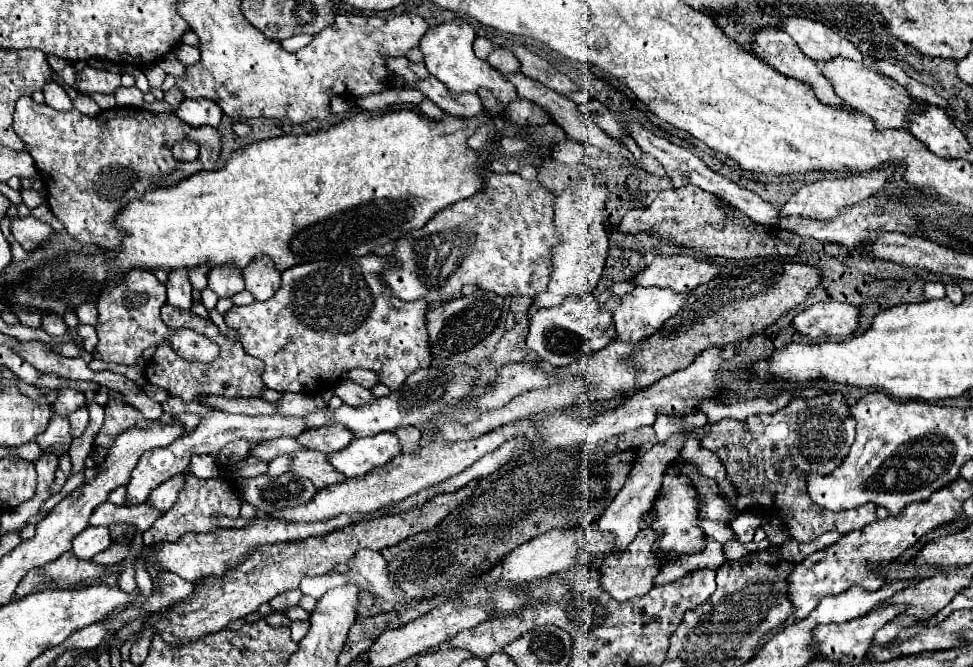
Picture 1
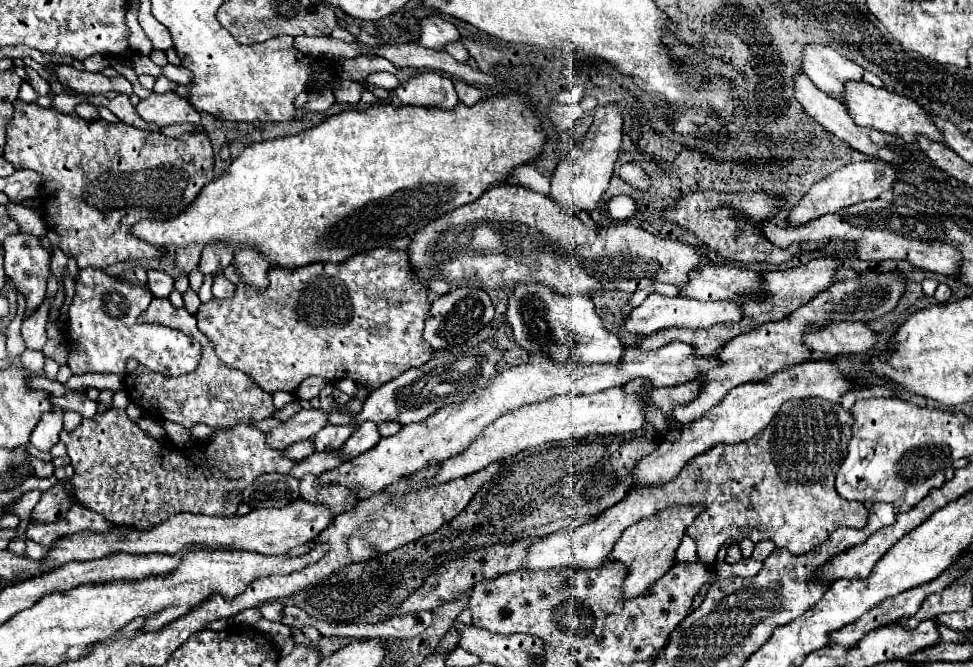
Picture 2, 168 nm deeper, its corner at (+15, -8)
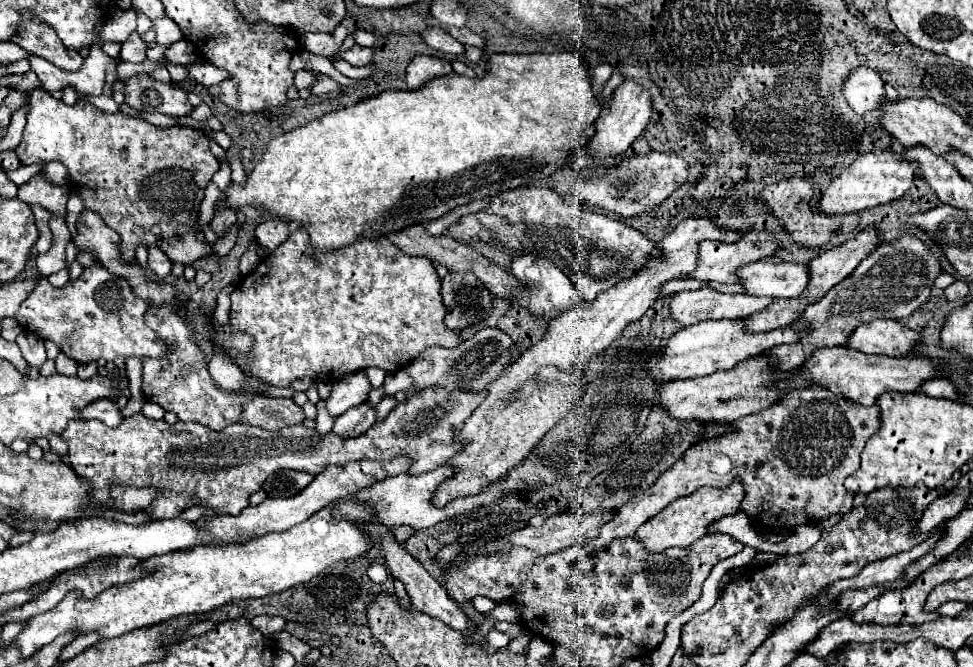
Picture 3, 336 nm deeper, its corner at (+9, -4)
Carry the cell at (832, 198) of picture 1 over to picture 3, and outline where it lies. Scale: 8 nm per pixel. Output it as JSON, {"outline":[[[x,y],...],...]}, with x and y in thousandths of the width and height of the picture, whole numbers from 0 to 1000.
{"outline":[[[905,226],[901,232],[891,229],[879,238],[860,268],[854,271],[850,286],[842,298],[842,313],[846,319],[881,319],[905,304],[914,304],[918,298],[924,298],[938,271],[942,247],[928,241],[922,229]]]}

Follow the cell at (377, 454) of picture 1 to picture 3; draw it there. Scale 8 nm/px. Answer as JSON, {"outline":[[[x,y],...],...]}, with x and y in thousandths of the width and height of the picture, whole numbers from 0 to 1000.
{"outline":[[[394,595],[394,601],[385,610],[385,613],[387,613],[387,631],[396,628],[396,625],[400,622],[400,616],[402,616],[406,607],[408,607],[408,604],[406,604],[404,595]]]}

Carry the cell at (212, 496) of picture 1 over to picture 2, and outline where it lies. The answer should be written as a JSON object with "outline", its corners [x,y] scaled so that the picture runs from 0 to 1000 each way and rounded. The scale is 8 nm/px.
{"outline":[[[112,613],[110,619],[100,619],[98,628],[85,628],[85,631],[81,634],[81,640],[75,643],[75,646],[63,643],[61,655],[63,655],[63,661],[67,664],[69,682],[71,682],[71,688],[73,688],[75,703],[77,703],[77,709],[75,709],[75,715],[73,715],[73,727],[75,727],[75,739],[77,739],[79,751],[81,751],[87,763],[94,763],[94,766],[106,772],[110,781],[114,781],[114,784],[118,784],[118,787],[137,787],[139,793],[155,793],[157,787],[163,787],[163,784],[170,781],[172,775],[182,772],[182,769],[188,769],[188,766],[190,766],[190,769],[237,775],[237,772],[242,772],[242,766],[244,766],[244,760],[246,760],[246,754],[248,754],[248,736],[250,736],[258,721],[262,721],[266,712],[276,709],[276,706],[279,706],[279,709],[297,709],[297,706],[307,694],[307,691],[297,688],[295,679],[293,679],[293,673],[281,673],[281,670],[276,670],[274,661],[272,661],[272,649],[268,649],[266,643],[256,640],[256,637],[242,637],[242,640],[237,640],[237,643],[233,643],[233,646],[219,646],[219,652],[217,652],[213,661],[200,661],[198,667],[192,667],[192,670],[184,673],[184,670],[178,670],[178,667],[172,664],[172,661],[161,661],[161,658],[157,658],[155,652],[147,649],[147,643],[143,643],[141,634],[137,634],[137,631],[131,625],[131,619],[128,619],[126,613]]]}

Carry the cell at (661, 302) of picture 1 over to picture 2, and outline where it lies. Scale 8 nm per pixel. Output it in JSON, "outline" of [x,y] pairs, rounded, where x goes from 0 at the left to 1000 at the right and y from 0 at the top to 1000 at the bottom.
{"outline":[[[669,439],[657,460],[651,463],[649,475],[642,484],[644,496],[651,499],[659,499],[659,502],[669,502],[675,499],[679,493],[688,493],[688,490],[708,490],[708,493],[727,493],[731,487],[737,484],[745,484],[745,481],[762,481],[764,475],[764,463],[755,454],[749,451],[716,451],[716,448],[706,448],[706,445],[681,445],[677,439]]]}

